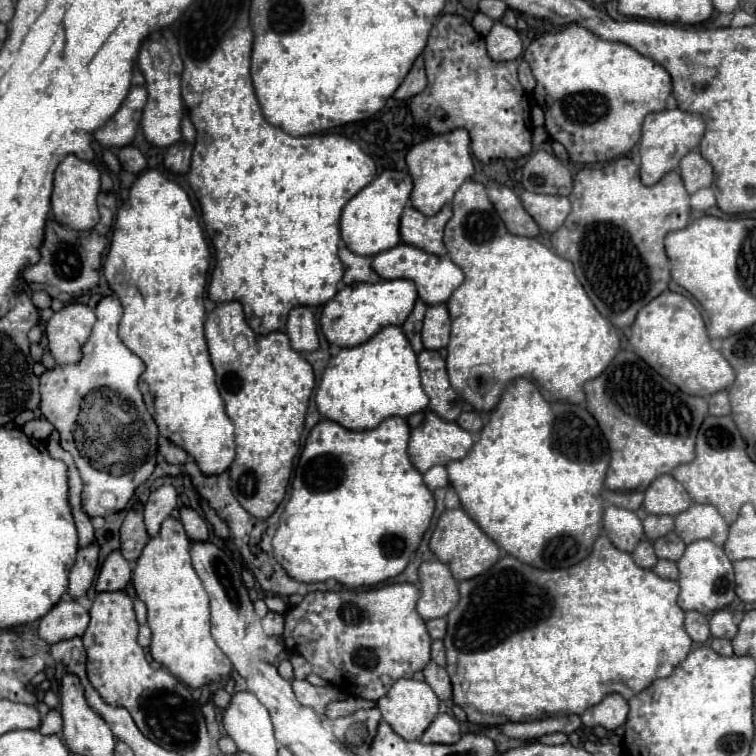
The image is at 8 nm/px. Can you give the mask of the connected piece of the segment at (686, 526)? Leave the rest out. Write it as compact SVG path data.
M694 504L676 516L676 534L686 544L706 538L722 546L728 538L728 524L712 504Z

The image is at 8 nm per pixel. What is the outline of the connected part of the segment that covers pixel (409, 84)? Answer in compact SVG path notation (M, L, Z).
M418 56L414 66L410 68L408 76L404 78L404 82L400 84L400 88L394 92L394 98L398 100L406 100L412 98L416 94L420 94L426 88L426 74L424 74L424 58Z

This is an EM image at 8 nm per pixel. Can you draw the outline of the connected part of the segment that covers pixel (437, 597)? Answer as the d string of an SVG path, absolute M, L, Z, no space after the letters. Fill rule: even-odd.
M428 560L420 564L418 574L420 574L420 592L422 592L416 606L418 614L424 620L448 616L448 612L460 600L458 582L454 580L448 564L438 560Z

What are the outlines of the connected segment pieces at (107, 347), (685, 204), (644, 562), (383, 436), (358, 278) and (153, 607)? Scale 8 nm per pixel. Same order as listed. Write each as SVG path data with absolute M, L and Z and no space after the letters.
M106 296L96 306L96 324L88 342L82 348L82 360L76 364L54 366L40 376L40 410L42 416L52 422L60 432L60 446L72 454L74 464L82 476L82 508L88 516L104 516L108 510L100 506L100 496L104 492L118 494L120 510L126 508L134 490L154 472L158 458L158 428L150 412L146 410L142 392L138 390L138 376L144 370L144 364L134 356L118 338L118 324L122 320L122 306L116 296Z
M626 156L598 168L580 170L568 198L572 202L572 212L562 228L552 234L552 244L558 256L574 264L578 280L604 318L618 328L630 326L644 304L670 290L692 300L708 332L710 312L672 280L672 265L666 256L664 239L670 230L680 230L705 215L724 219L734 216L724 214L717 204L708 210L694 210L690 206L692 194L686 192L678 172L668 172L654 186L644 186L638 176L638 166Z
M642 540L642 542L636 546L636 550L632 552L632 558L634 558L636 564L640 564L642 568L654 568L656 562L658 562L650 540Z
M388 418L374 430L352 432L332 420L318 422L300 454L290 500L272 540L278 564L300 582L334 578L346 589L376 586L404 572L434 514L434 496L408 458L410 426L404 418Z
M346 246L340 248L340 260L346 268L344 272L344 284L354 284L354 282L380 282L380 276L372 268L372 258L370 256L358 256L350 252Z
M168 518L158 536L150 538L136 560L132 584L138 598L148 608L148 626L152 630L150 654L168 672L192 688L226 680L232 672L228 656L218 648L210 634L208 594L198 578L192 558L190 540L178 518Z

